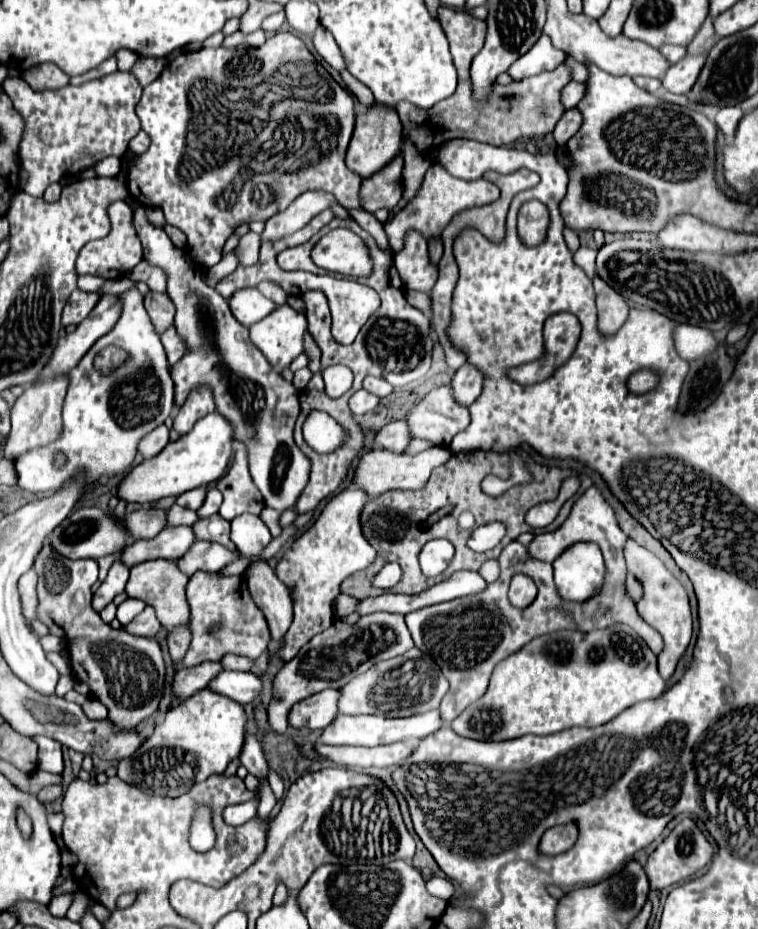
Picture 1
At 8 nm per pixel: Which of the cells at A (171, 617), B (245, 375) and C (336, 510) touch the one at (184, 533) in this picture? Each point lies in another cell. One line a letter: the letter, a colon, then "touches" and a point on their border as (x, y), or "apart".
A: touches (153, 559)
B: apart
C: apart

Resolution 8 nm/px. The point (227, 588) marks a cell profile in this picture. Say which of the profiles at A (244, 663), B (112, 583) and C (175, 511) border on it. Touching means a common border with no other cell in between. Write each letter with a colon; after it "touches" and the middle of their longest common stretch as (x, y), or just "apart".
A: touches (238, 655)
B: apart
C: apart

